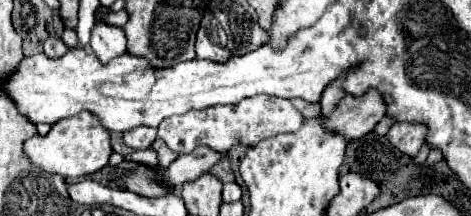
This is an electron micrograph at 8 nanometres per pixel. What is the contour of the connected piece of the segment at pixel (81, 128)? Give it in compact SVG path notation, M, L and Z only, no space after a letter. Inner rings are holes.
M83 112L77 118L59 120L57 124L51 126L49 134L45 136L41 134L31 136L23 144L23 150L29 156L29 160L37 164L41 170L49 174L59 174L63 178L79 178L101 170L107 164L109 154L113 152L109 144L109 132L89 112Z

